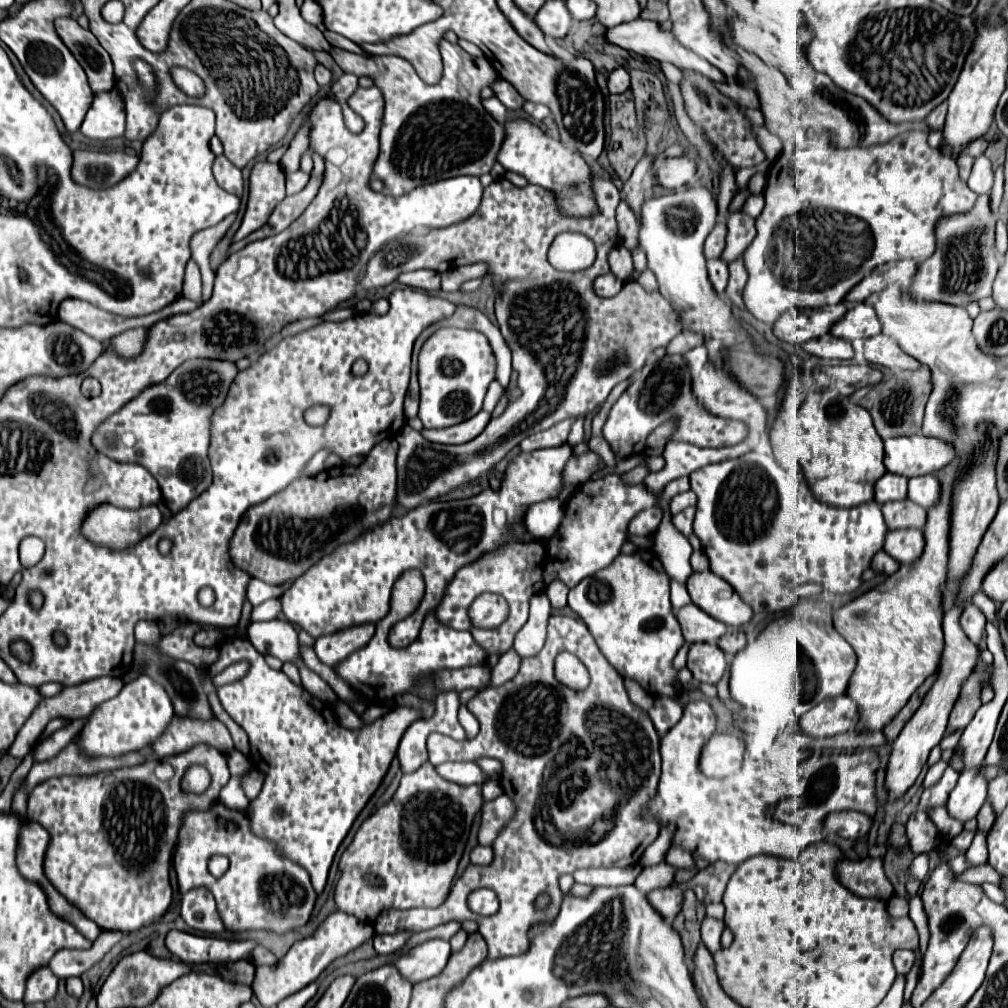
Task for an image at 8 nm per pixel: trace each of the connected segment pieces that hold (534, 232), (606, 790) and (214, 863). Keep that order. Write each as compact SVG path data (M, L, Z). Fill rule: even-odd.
M592 177L592 193L598 207L598 213L590 217L566 217L560 213L558 197L554 191L548 191L538 185L526 185L524 189L514 187L508 179L498 179L490 187L484 189L482 203L478 211L460 223L454 223L444 229L432 229L426 235L404 235L394 239L390 245L382 247L368 263L366 275L360 281L364 289L384 287L392 283L400 273L414 271L414 269L434 269L444 273L452 267L472 265L476 261L486 261L490 265L490 273L500 289L496 297L496 319L502 331L506 345L512 351L512 367L518 371L518 387L522 395L508 403L500 417L490 419L486 429L472 441L462 445L438 445L422 439L418 431L406 425L398 433L398 507L414 509L428 499L436 499L446 495L448 491L478 479L494 469L494 465L506 457L506 453L516 447L522 439L542 429L552 427L554 423L580 417L594 411L598 405L604 403L608 393L624 379L632 377L636 371L642 369L646 357L658 349L668 345L674 335L680 331L676 329L676 321L672 317L672 305L660 291L646 291L638 281L628 281L622 291L612 299L602 299L594 293L592 283L594 279L604 273L608 267L608 253L620 243L618 239L618 223L616 223L616 207L620 203L620 191L610 179ZM560 231L582 231L590 235L596 243L596 261L592 267L576 273L566 273L554 269L548 259L548 247Z
M552 615L548 621L548 637L538 655L524 657L520 661L520 669L516 677L506 681L500 687L488 687L480 691L474 699L466 705L470 713L480 721L480 733L474 739L462 742L455 741L445 735L432 733L428 737L428 761L432 765L440 765L447 761L462 762L475 761L480 757L490 757L502 761L504 773L502 773L502 787L504 793L510 795L516 803L516 817L512 823L498 835L498 839L492 843L494 849L494 861L486 867L470 865L464 875L456 881L452 887L448 899L438 909L410 909L410 911L382 911L378 917L378 923L374 923L376 933L398 933L398 931L426 931L436 925L444 925L450 921L466 921L472 919L478 923L478 933L488 943L488 957L508 957L508 955L522 955L530 949L528 929L540 923L552 923L560 911L562 905L562 891L558 887L558 879L566 873L574 873L576 869L584 867L628 867L640 861L644 849L658 837L660 827L656 823L642 823L638 819L638 811L642 809L642 803L646 803L648 795L654 793L654 787L660 779L660 737L648 717L646 711L632 705L622 675L604 659L600 649L596 647L596 641L584 621L568 617L568 615ZM560 651L574 653L580 661L584 661L588 673L590 673L590 685L584 691L570 689L562 685L554 677L554 659ZM604 759L610 759L610 779L602 775ZM614 813L614 829L612 837L604 837L596 845L570 845L574 837L582 837L584 829L590 829L596 821L604 819L604 815ZM546 823L554 825L564 839L560 837L546 837ZM490 887L498 893L500 909L492 917L474 915L468 905L466 897L470 891ZM540 893L548 893L552 897L552 903L544 911L534 909L534 899Z
M214 855L214 857L211 857L210 861L208 862L208 869L215 877L222 876L228 867L229 860L224 856Z

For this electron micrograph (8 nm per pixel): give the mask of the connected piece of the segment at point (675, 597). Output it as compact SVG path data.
M672 581L672 609L674 609L674 613L678 613L680 607L684 607L688 603L690 603L690 595L688 595L686 585Z

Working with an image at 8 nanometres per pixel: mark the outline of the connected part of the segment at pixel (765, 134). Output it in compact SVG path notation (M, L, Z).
M752 125L752 131L758 137L758 145L762 145L762 151L766 153L766 159L774 161L782 153L782 139L772 135L764 125L762 127Z

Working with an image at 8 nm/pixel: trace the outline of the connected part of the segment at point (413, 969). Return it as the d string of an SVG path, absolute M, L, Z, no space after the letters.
M430 939L408 953L404 953L398 961L396 967L410 979L412 983L418 983L422 979L430 979L434 975L440 975L442 969L446 967L450 959L450 943L444 939Z

